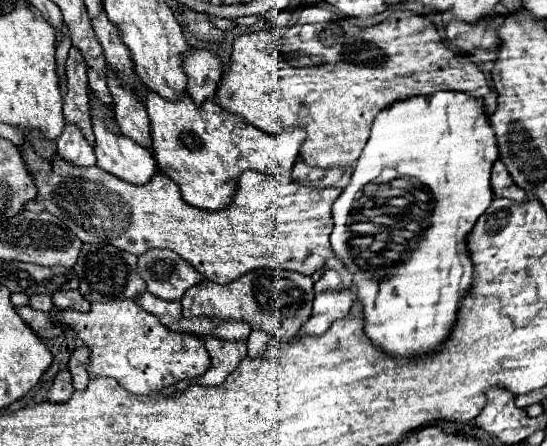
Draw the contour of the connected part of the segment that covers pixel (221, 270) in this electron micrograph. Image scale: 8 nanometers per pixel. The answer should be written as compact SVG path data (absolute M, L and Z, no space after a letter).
M24 131L24 143L18 147L30 175L36 181L36 201L44 205L44 209L56 215L66 227L70 227L82 243L112 243L118 249L124 249L132 255L144 255L148 249L170 249L176 251L184 261L188 261L196 271L200 271L206 279L226 285L240 275L252 269L290 269L302 275L312 275L316 269L322 269L324 261L332 257L330 247L330 231L334 227L332 221L332 205L338 199L340 191L336 187L326 189L310 189L302 187L292 181L290 175L270 177L258 171L244 171L238 179L238 189L232 203L220 211L204 211L198 207L188 205L178 191L178 185L162 175L156 173L148 185L132 185L108 175L100 167L76 167L72 163L64 163L60 157L44 159L40 157L30 141L28 133Z

